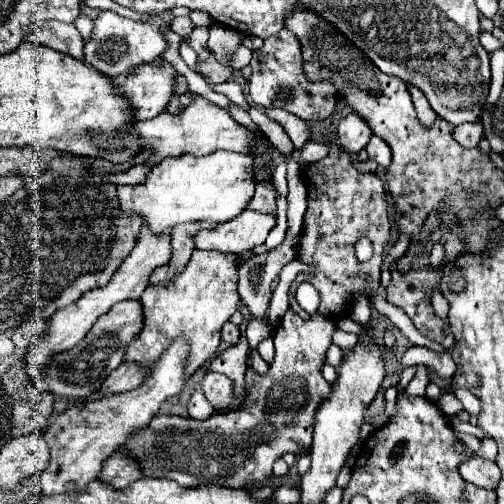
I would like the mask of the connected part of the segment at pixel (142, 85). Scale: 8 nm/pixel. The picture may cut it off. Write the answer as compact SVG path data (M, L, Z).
M142 64L136 68L136 72L126 76L122 90L130 100L138 120L150 120L166 110L174 94L174 78L176 70L170 64Z

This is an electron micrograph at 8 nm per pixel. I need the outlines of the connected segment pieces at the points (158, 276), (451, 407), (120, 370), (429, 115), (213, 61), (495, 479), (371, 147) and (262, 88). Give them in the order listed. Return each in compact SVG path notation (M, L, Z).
M204 220L204 222L188 222L188 224L178 224L174 228L172 234L172 260L168 266L158 268L152 276L150 276L150 284L158 284L158 282L166 282L170 278L174 278L176 274L180 274L180 270L184 270L184 264L188 264L190 254L194 250L194 234L198 234L200 230L214 230L218 228L220 222L212 222L212 220Z
M444 392L442 398L438 400L438 408L440 408L446 416L456 416L458 412L464 410L464 406L454 398L454 394L448 394L448 392Z
M122 362L102 384L102 394L120 394L138 388L144 382L144 368L136 362Z
M408 84L408 90L410 90L410 94L412 94L412 102L414 102L414 108L416 108L416 112L418 112L418 120L420 120L424 126L434 124L434 120L436 120L438 116L432 112L432 108L430 108L426 96L424 96L416 86L412 86L412 84Z
M212 52L208 56L208 60L198 60L196 62L196 68L194 68L196 74L204 76L206 82L210 84L222 84L222 82L228 82L232 78L232 68L224 62L220 62Z
M474 456L460 466L460 476L466 482L480 486L484 490L496 490L498 482L500 482L500 468L492 460L484 460L484 458Z
M372 136L372 140L368 142L366 150L368 150L368 156L370 156L372 160L376 160L376 162L378 162L382 168L388 168L388 166L390 166L390 162L392 162L390 146L388 146L388 144L386 144L382 138Z
M282 30L276 36L270 36L264 40L264 46L252 54L252 78L248 84L248 94L252 102L260 108L278 106L288 110L290 114L302 118L302 120L326 120L334 114L334 108L338 104L338 90L332 82L310 82L302 70L302 50L300 42L294 32Z

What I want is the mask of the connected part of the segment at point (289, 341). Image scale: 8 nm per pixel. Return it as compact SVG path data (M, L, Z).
M288 310L274 334L276 356L268 374L260 376L252 368L246 372L250 394L244 410L212 414L208 420L156 416L152 426L132 436L122 452L140 462L144 476L170 478L186 488L200 484L228 488L266 484L276 458L286 452L304 454L310 450L316 408L332 392L332 386L322 378L322 366L334 330L336 324L326 316L314 314L310 320L302 320Z

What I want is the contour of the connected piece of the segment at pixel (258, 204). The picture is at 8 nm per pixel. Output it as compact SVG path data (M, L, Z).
M260 182L256 184L256 194L252 198L252 204L248 208L258 210L258 212L274 212L276 214L276 190L272 182Z

